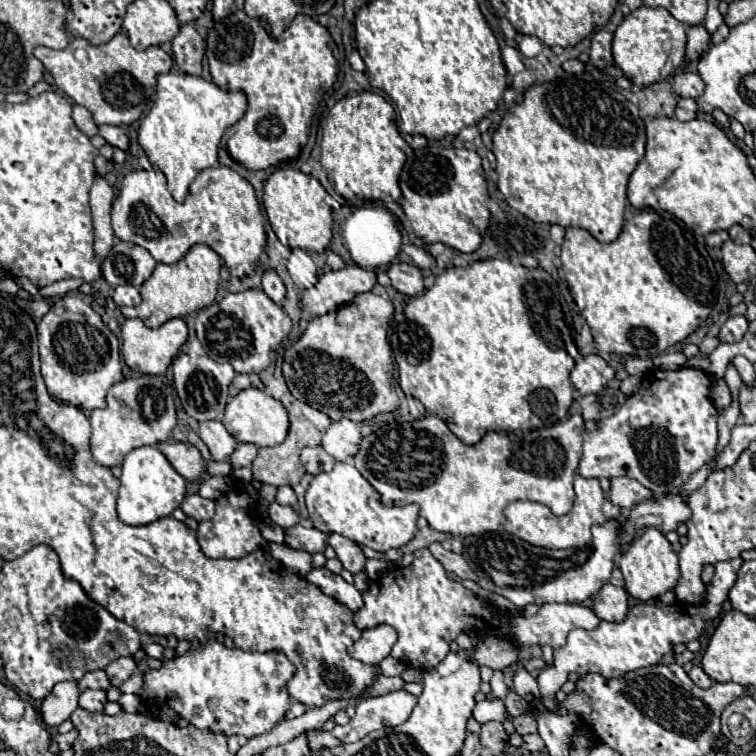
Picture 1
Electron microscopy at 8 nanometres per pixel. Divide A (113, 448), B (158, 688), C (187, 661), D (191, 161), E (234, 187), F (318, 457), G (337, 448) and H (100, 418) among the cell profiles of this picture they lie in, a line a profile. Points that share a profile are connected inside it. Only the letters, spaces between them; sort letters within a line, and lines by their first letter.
A H
B C
D
E
F
G

